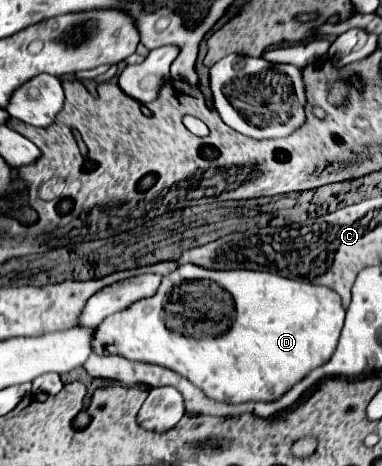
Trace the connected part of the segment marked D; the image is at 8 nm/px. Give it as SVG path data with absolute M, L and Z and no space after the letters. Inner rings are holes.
M183 264L183 266L177 266L171 274L161 278L161 284L153 296L141 298L141 300L133 302L131 306L127 306L125 310L115 312L109 318L105 318L93 332L91 350L95 354L103 352L103 354L113 354L113 356L123 356L127 360L165 366L165 368L181 374L183 378L187 378L197 388L201 388L203 394L215 402L227 402L227 404L273 402L273 400L279 400L283 394L287 394L297 382L301 382L309 374L309 370L323 366L331 358L333 348L337 346L337 338L341 334L343 320L345 320L345 310L341 306L341 298L337 292L329 290L327 286L289 280L289 278L283 278L283 276L277 276L271 272L259 272L259 270L211 270L211 268L203 268L197 264Z

